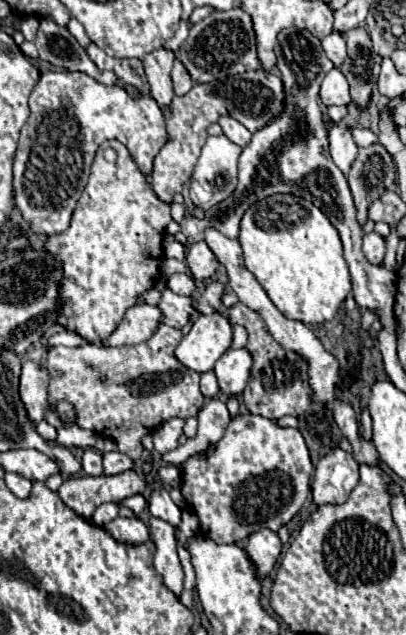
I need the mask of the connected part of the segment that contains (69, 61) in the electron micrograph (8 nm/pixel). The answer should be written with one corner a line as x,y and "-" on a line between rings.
50,20
40,22
36,48
40,60
46,60
56,68
64,68
70,72
84,72
106,86
116,84
118,80
114,72
98,70
98,66
88,58
86,50
76,42
76,38
68,32
68,28
54,26
54,22

